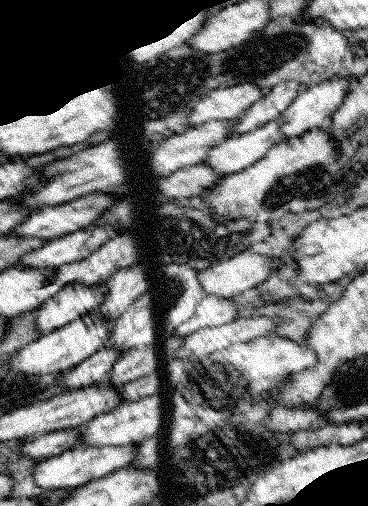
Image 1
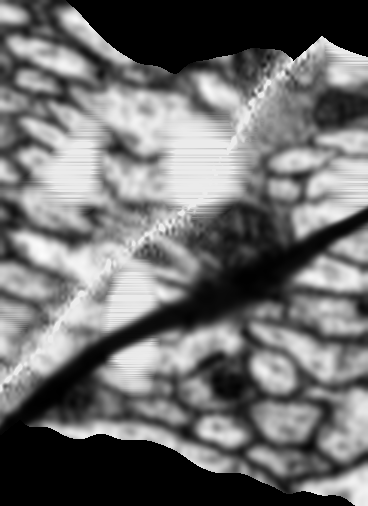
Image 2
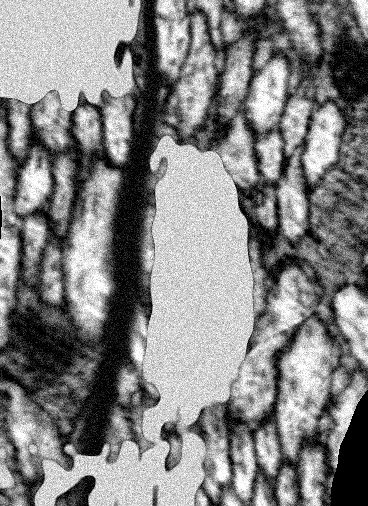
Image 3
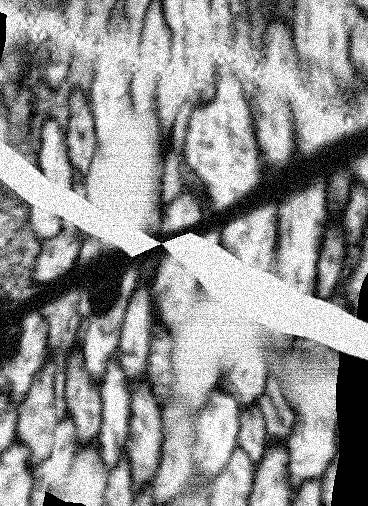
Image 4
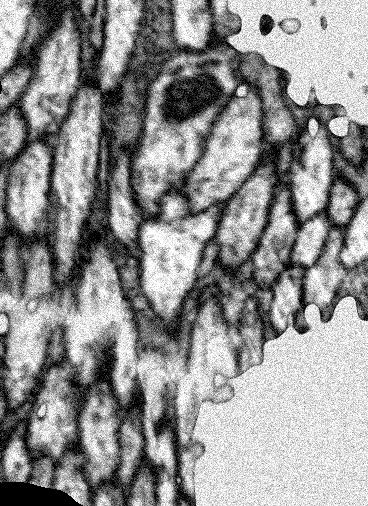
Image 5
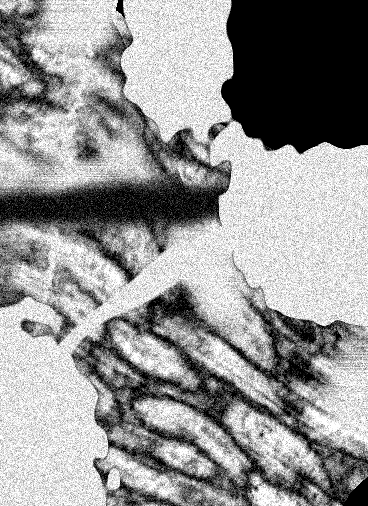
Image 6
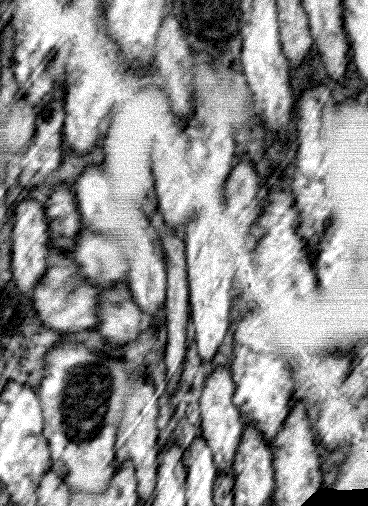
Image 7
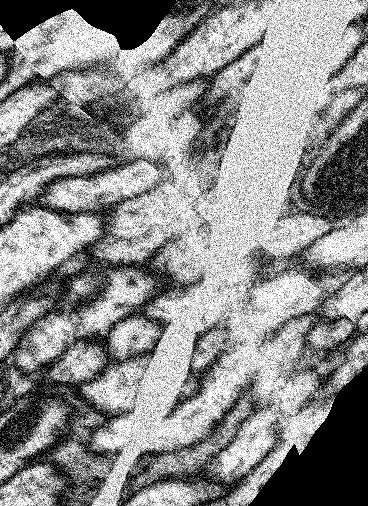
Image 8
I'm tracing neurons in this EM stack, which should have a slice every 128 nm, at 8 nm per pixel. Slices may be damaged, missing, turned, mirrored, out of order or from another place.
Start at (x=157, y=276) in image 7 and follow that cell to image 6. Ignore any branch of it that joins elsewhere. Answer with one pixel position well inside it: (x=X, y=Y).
(x=87, y=264)

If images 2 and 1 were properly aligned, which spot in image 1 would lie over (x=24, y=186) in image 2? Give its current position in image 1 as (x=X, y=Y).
(x=76, y=312)

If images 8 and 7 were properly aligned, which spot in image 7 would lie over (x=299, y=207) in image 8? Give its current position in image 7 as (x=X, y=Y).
(x=202, y=85)

